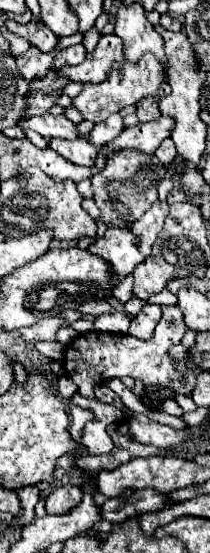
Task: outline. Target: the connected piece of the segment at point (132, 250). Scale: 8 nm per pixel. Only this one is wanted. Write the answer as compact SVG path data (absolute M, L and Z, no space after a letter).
M117 227L107 229L105 235L97 237L87 251L109 261L109 269L113 273L107 289L109 293L123 277L127 277L135 269L135 265L143 261L141 253L137 253L137 245L133 245L133 235L127 229L117 229Z

